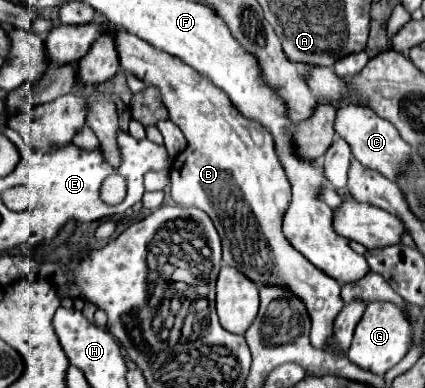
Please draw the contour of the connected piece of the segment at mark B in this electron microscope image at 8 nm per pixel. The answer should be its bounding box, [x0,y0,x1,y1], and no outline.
[97,16,343,350]

